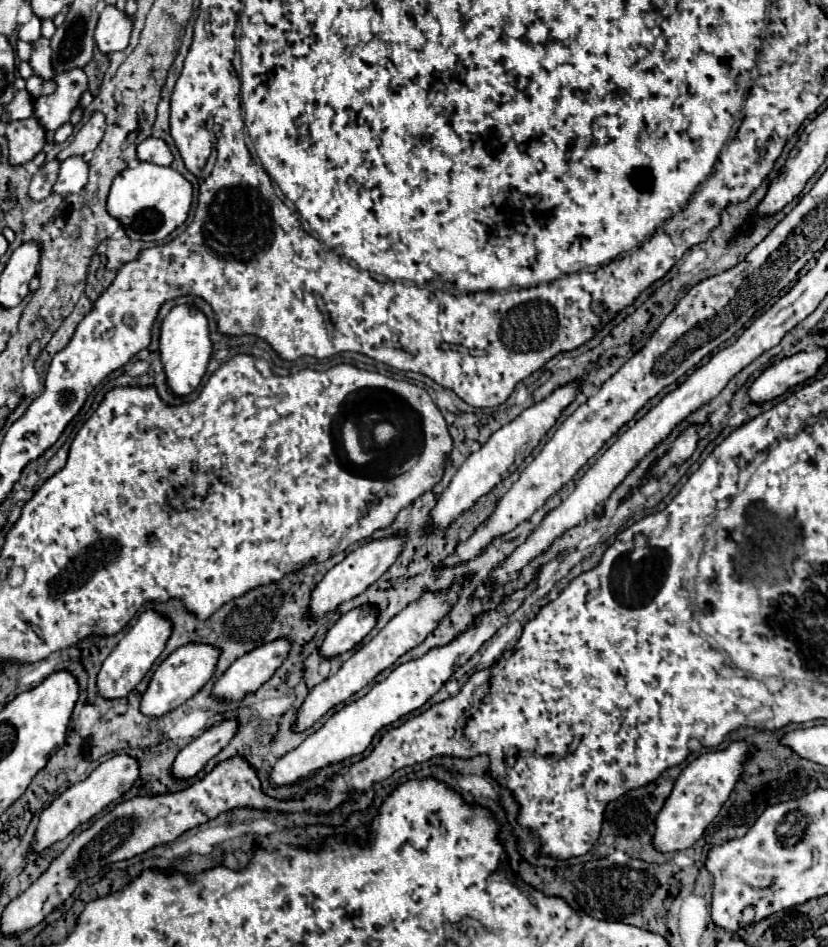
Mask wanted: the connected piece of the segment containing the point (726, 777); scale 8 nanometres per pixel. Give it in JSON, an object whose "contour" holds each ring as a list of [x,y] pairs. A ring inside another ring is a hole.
{"contour":[[[733,741],[729,749],[719,753],[703,753],[691,765],[685,767],[685,771],[675,781],[675,787],[657,817],[657,831],[653,841],[659,851],[667,853],[667,851],[687,849],[703,835],[705,827],[719,813],[719,807],[727,801],[735,781],[741,775],[741,765],[751,751],[753,751],[751,745]]]}

